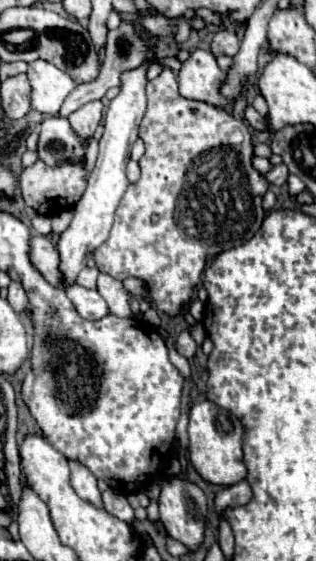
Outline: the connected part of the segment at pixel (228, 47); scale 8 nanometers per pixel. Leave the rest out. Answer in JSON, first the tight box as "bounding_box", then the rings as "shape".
{"bounding_box":[212,31,240,57],"shape":[[[218,31],[212,39],[212,55],[214,57],[220,57],[220,55],[236,55],[240,49],[240,39],[236,37],[236,33],[230,33],[230,31]]]}

